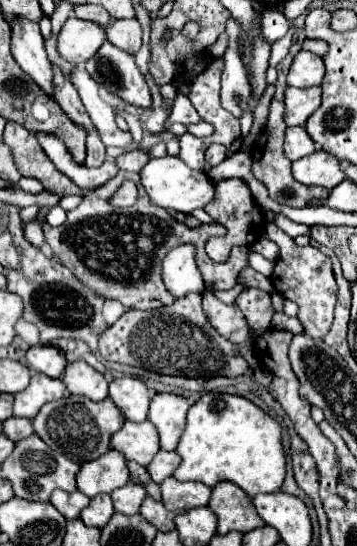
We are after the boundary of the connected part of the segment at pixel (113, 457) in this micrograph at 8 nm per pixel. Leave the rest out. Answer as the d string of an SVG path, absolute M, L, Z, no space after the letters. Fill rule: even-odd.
M114 448L108 450L102 458L82 464L76 478L78 490L90 498L102 492L112 492L114 488L128 484L128 480L130 476L128 476L126 458L122 452Z

